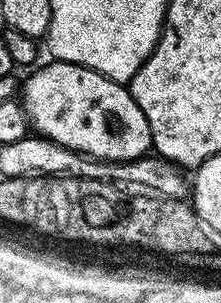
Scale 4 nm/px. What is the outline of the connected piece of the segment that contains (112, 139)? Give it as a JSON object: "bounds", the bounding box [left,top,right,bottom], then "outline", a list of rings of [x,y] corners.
{"bounds":[21,59,152,161],"outline":[[[54,59],[48,62],[48,65],[40,64],[31,71],[36,73],[29,74],[27,82],[24,85],[22,82],[21,85],[21,104],[27,112],[30,128],[38,136],[53,143],[61,143],[63,147],[69,147],[78,153],[98,157],[100,161],[135,161],[138,157],[148,156],[152,148],[151,128],[126,84],[109,79],[84,65]]]}

